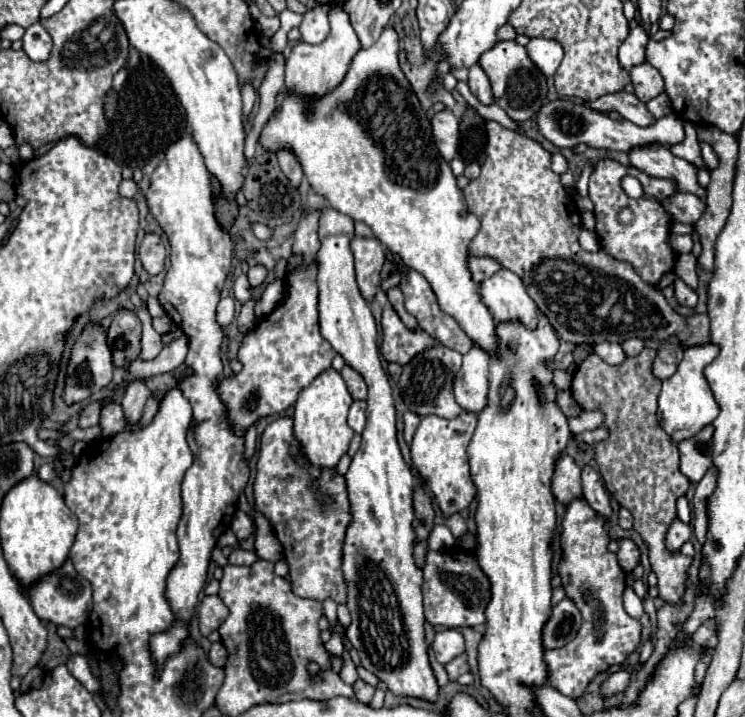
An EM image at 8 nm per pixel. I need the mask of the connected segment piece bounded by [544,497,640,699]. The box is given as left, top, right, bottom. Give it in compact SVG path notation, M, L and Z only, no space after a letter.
M582 497L570 501L562 519L562 559L558 563L558 575L562 577L566 597L572 599L582 613L584 645L566 645L562 649L546 651L544 663L548 665L548 683L572 699L578 699L598 673L606 671L610 665L624 663L640 643L640 621L632 619L622 607L626 573L618 565L616 555L608 551L608 543L610 535L606 531L606 519Z

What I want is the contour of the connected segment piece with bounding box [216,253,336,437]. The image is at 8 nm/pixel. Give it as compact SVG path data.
M290 255L288 257L288 275L286 275L286 297L284 301L268 315L264 317L256 327L252 327L238 349L238 361L242 363L242 371L234 373L232 377L224 377L216 391L220 401L226 407L226 417L230 423L230 429L238 435L244 437L246 431L250 429L250 425L254 425L258 419L262 417L270 417L276 413L286 411L290 405L296 403L298 393L308 387L312 383L312 379L316 379L324 369L330 367L336 351L332 349L332 345L320 335L320 327L318 327L318 287L316 287L316 259L306 265L302 261L300 255Z

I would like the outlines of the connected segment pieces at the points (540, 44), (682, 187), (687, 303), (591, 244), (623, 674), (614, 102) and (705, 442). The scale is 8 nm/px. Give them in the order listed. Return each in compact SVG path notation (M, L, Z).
M544 37L530 39L530 43L526 45L526 51L528 51L528 57L532 59L532 63L546 77L552 77L556 73L558 65L562 63L562 57L564 57L562 45L554 39L544 39Z
M650 143L650 145L630 149L628 157L630 157L630 165L634 165L636 169L640 169L652 177L678 181L678 191L706 197L706 189L702 189L696 181L698 169L692 163L672 155L672 151L668 147L664 147L660 143Z
M674 279L674 283L672 283L672 287L674 287L674 297L676 297L676 301L682 305L682 307L690 307L690 309L694 309L696 307L696 303L698 303L698 297L696 297L696 291L694 289L690 289L682 279Z
M582 229L578 241L580 241L580 245L582 245L584 251L590 251L590 253L592 253L592 251L598 251L598 249L600 249L596 235L594 235L592 231L588 231L588 229Z
M616 671L612 675L608 675L608 679L600 685L600 691L602 695L614 695L614 693L620 693L626 689L630 681L630 673L628 671Z
M626 91L604 95L592 103L588 101L586 105L596 111L602 111L602 113L618 111L626 121L632 121L638 127L648 127L656 121L654 115L648 111L646 103L642 103L634 93L626 93Z
M704 427L692 439L686 439L678 445L680 449L680 471L692 481L698 483L706 471L712 467L712 427Z

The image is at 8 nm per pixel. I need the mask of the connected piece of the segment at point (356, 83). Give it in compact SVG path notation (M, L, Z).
M384 29L372 47L360 49L352 59L344 81L324 97L310 99L286 91L280 107L262 127L260 145L268 153L280 149L292 151L316 195L324 197L334 211L366 223L392 253L402 257L406 267L426 277L438 297L440 309L452 315L478 347L488 353L498 351L496 321L480 301L478 283L472 281L466 267L468 245L478 233L480 221L476 215L468 213L456 177L436 149L430 117L426 117L426 111L398 65L398 35L394 29Z

